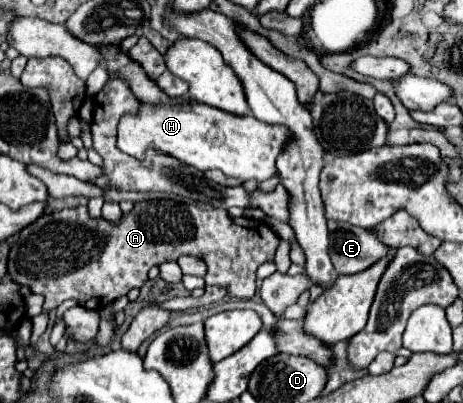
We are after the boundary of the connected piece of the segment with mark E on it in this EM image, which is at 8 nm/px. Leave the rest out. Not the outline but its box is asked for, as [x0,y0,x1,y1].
[329,222,389,274]

